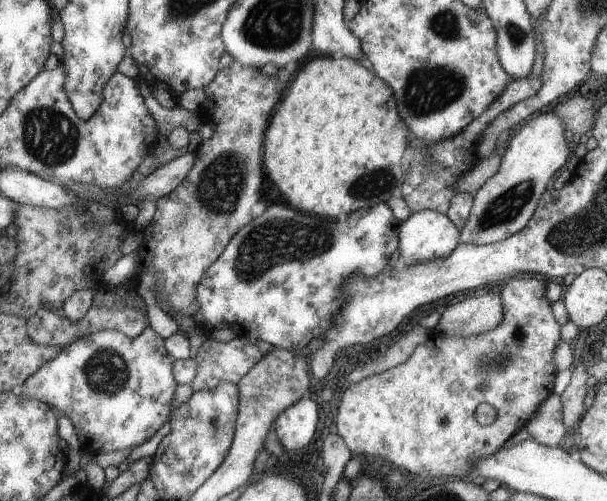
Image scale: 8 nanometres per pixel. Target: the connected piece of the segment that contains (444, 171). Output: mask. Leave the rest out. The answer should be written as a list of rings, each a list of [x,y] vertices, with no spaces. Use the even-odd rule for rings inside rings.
[[[527,77],[515,78],[514,82],[507,86],[504,94],[484,114],[475,118],[462,133],[441,141],[413,138],[410,148],[407,150],[405,177],[402,186],[400,186],[402,188],[402,198],[410,208],[410,212],[414,214],[431,210],[443,215],[446,214],[452,206],[453,199],[460,194],[454,189],[456,182],[472,170],[481,159],[479,157],[479,146],[485,130],[500,113],[518,105],[520,101],[533,97],[540,90],[540,87],[541,77],[533,80]]]

